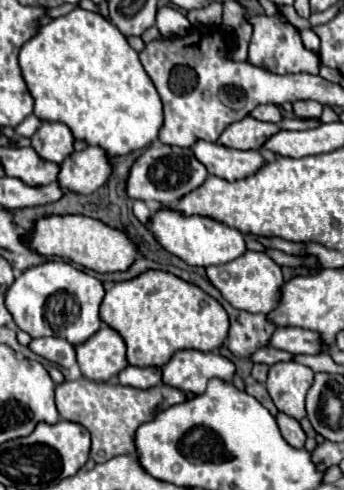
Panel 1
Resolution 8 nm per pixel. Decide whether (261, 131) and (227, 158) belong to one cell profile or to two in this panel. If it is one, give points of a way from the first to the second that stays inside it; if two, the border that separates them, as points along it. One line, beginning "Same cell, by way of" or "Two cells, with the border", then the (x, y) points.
Two cells, with the border (217, 142), (220, 145), (224, 145), (224, 147), (229, 147), (232, 149), (254, 150), (257, 152), (262, 151)

